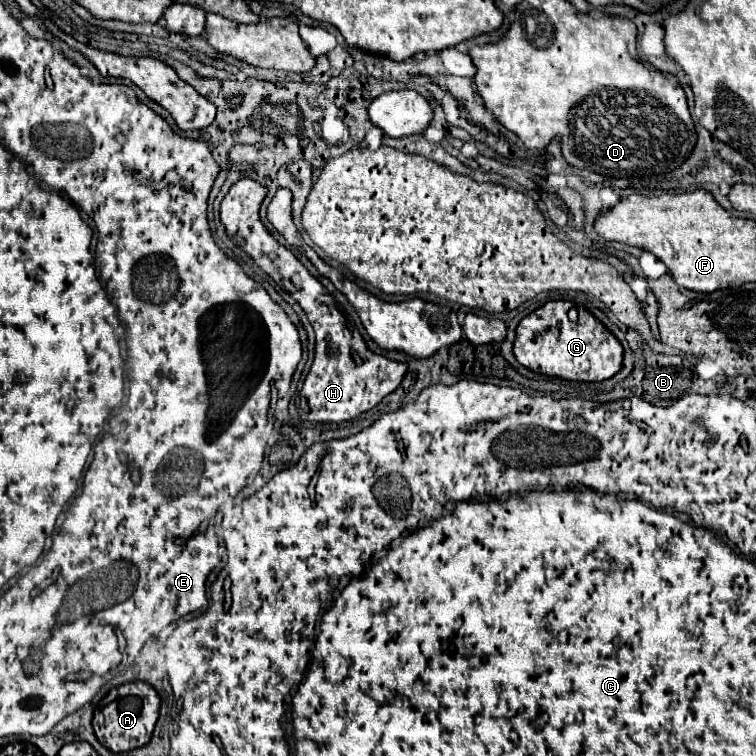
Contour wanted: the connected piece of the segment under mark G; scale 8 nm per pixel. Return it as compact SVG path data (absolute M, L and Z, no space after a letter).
M549 301L543 307L527 315L519 327L513 345L515 359L531 371L563 377L567 381L605 381L621 371L623 347L619 339L585 307L579 307L579 321L571 323L567 311L571 301Z

